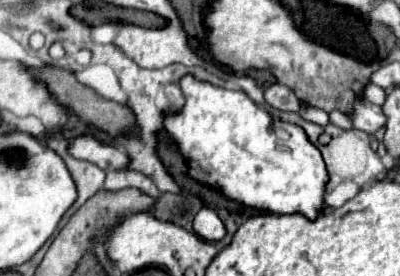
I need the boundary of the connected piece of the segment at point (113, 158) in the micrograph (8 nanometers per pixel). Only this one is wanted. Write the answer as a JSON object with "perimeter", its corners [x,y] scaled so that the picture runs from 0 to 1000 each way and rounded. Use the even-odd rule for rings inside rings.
{"perimeter":[[[203,486],[173,514],[173,558],[183,572],[223,580],[243,594],[248,609],[283,609],[283,616],[313,616],[323,594],[318,551],[308,536],[293,536],[283,522],[263,522],[233,486]]]}

